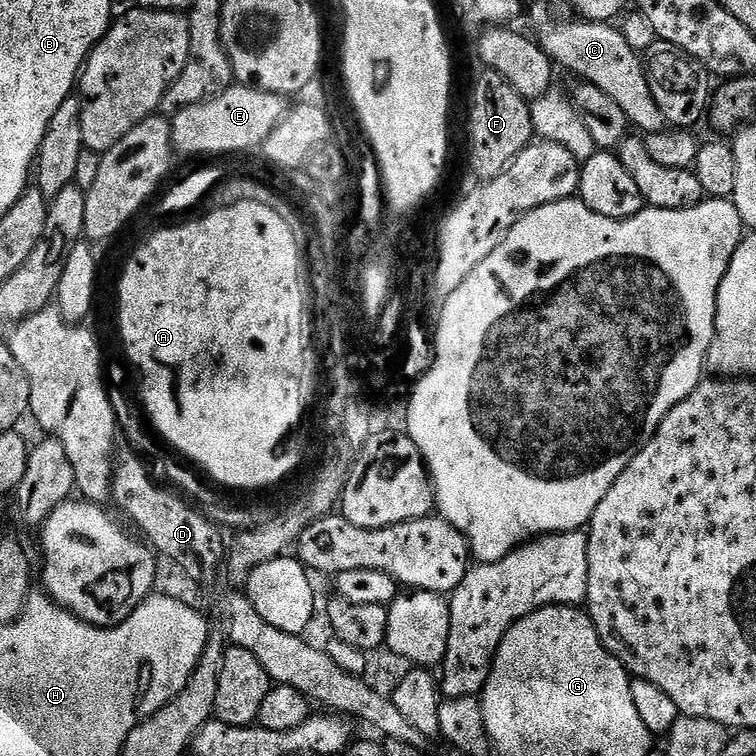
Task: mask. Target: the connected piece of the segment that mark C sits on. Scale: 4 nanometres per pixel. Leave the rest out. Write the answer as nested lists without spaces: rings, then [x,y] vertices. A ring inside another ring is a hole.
[[[536,4],[532,8],[532,20],[536,23],[535,35],[538,43],[552,60],[553,65],[573,72],[585,84],[598,86],[626,114],[629,125],[641,133],[663,132],[666,125],[662,110],[658,110],[658,102],[654,102],[654,94],[650,94],[650,86],[644,77],[644,62],[641,53],[632,49],[632,44],[608,22],[589,22],[579,18],[563,20],[555,16],[544,4]]]

